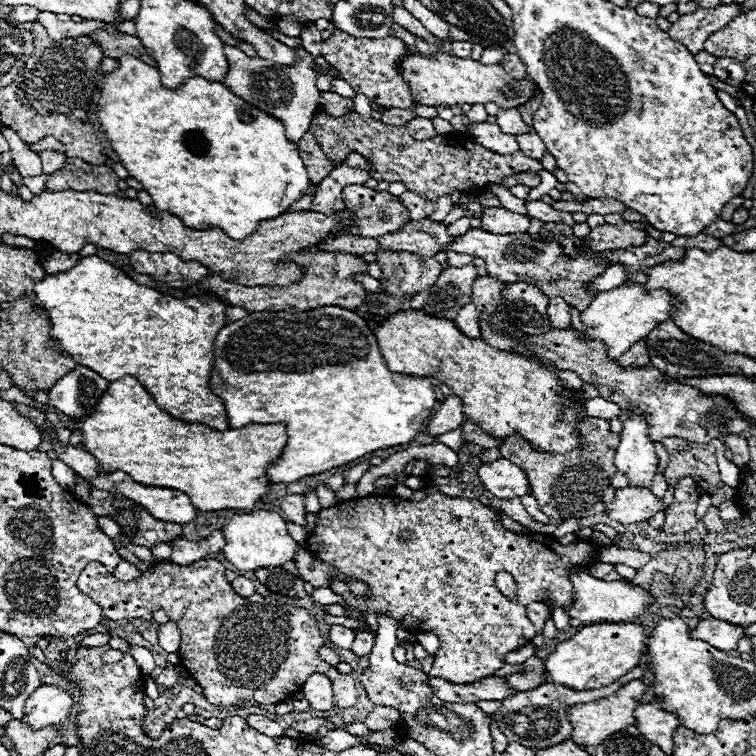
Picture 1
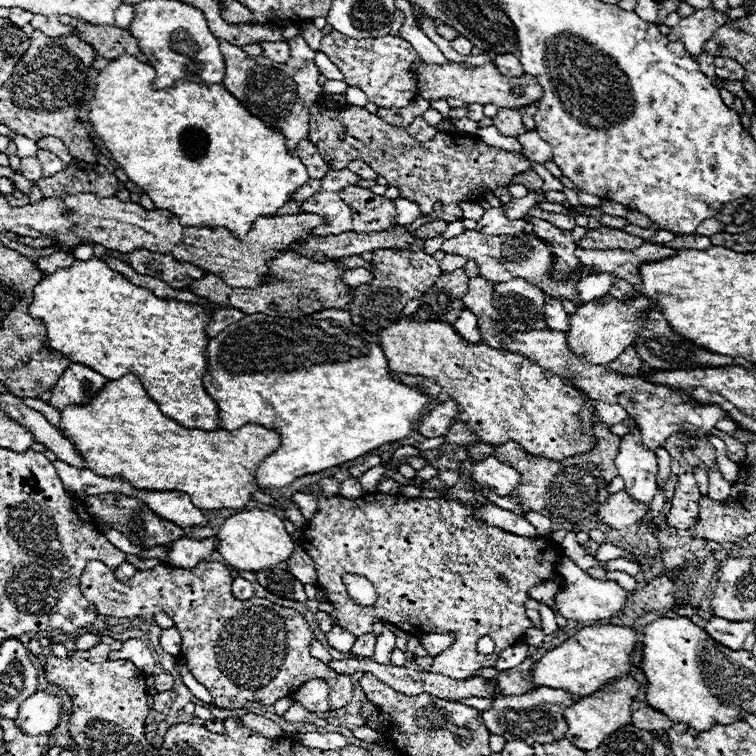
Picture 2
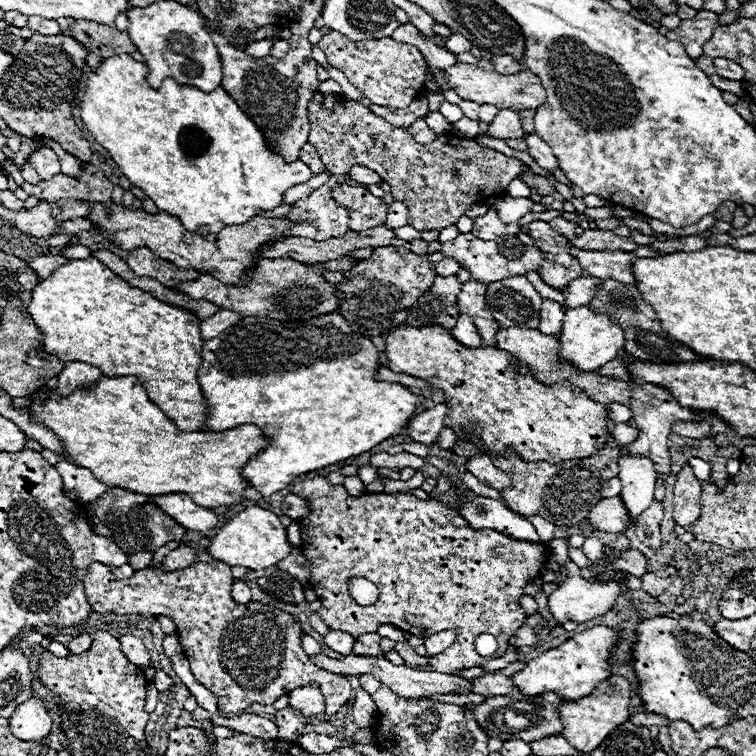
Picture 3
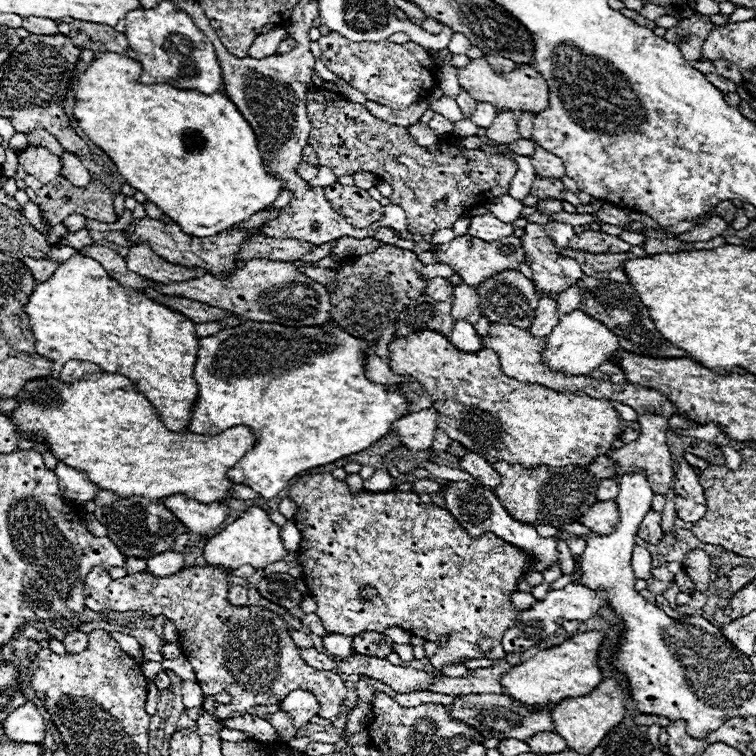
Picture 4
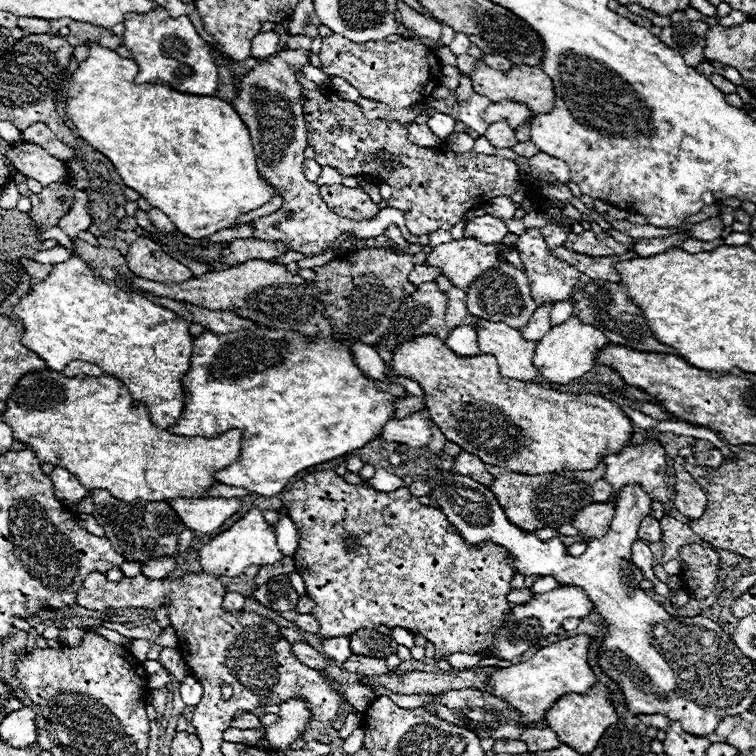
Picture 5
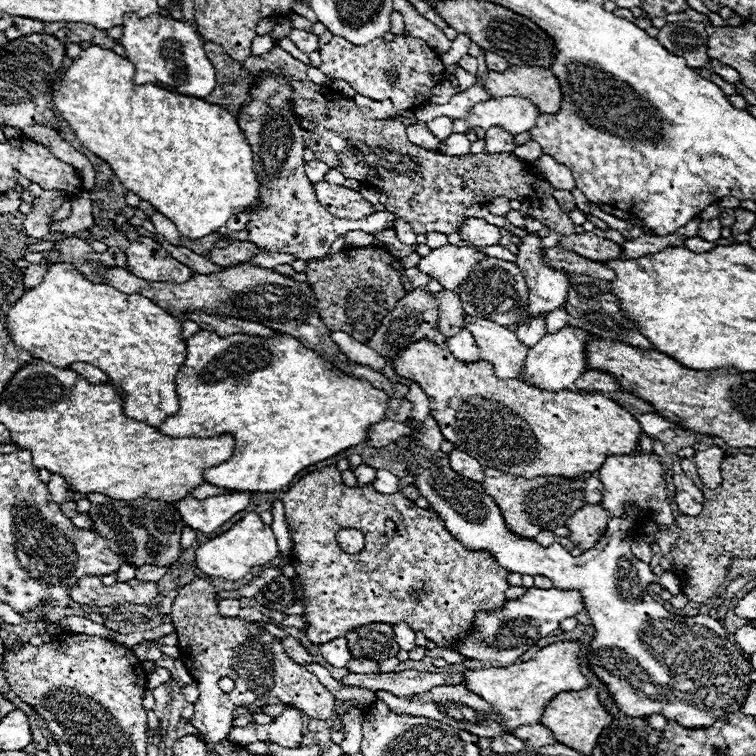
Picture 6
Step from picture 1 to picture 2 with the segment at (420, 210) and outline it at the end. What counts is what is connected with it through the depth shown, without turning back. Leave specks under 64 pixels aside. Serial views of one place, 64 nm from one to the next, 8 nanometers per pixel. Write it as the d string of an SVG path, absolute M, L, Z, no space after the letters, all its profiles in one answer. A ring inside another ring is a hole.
M396 198L394 204L396 204L396 220L394 222L398 226L412 224L420 216L420 210L416 208L416 204L414 202L408 202L406 198Z

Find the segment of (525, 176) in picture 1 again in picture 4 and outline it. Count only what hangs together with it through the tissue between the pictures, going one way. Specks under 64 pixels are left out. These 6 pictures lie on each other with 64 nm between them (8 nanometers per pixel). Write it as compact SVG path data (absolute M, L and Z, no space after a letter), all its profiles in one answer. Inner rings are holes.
M536 178L532 184L530 194L538 196L540 200L564 200L564 184L554 178Z

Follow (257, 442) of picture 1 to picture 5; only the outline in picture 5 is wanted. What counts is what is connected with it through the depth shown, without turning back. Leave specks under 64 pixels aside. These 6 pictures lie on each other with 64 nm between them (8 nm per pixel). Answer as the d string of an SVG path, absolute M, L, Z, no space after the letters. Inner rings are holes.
M50 368L38 370L38 372L28 372L28 374L24 374L24 376L18 380L18 384L14 386L12 394L10 394L8 400L6 400L6 410L2 412L2 420L12 428L12 434L14 434L14 438L16 438L18 442L28 444L28 448L36 454L36 458L40 460L40 464L48 462L48 464L52 464L54 468L60 468L60 466L62 466L62 468L66 468L70 474L74 474L74 476L80 480L80 484L82 484L84 488L88 488L88 490L96 490L96 488L98 488L98 490L108 490L114 498L124 500L124 502L132 502L132 500L136 500L136 498L142 498L142 500L174 500L174 498L184 498L184 496L188 496L188 498L202 498L204 492L206 492L206 488L212 486L212 484L216 484L216 480L212 480L212 472L216 472L216 470L220 470L220 468L232 464L232 462L238 458L238 454L240 454L240 442L242 442L240 430L228 430L228 432L224 432L224 434L220 434L220 436L216 436L216 438L204 438L204 436L174 436L174 434L170 434L170 432L166 432L166 430L162 430L162 428L156 428L156 426L150 422L148 410L146 410L144 406L138 406L138 408L132 406L130 392L128 392L126 386L122 386L120 380L110 378L110 376L100 376L100 378L84 378L84 376L64 378L62 372L54 372L54 370L50 370Z

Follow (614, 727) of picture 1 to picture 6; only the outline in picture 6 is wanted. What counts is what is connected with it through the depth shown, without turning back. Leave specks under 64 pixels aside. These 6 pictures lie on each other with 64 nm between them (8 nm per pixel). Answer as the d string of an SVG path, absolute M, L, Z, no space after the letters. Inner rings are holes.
M594 688L556 694L556 698L552 698L544 706L544 712L540 718L540 724L550 728L554 738L560 744L570 746L572 750L582 752L582 754L592 754L592 750L596 746L596 738L600 736L600 730L604 730L604 726L608 726L608 722L612 722L612 716L602 708L600 700L598 700L598 692Z

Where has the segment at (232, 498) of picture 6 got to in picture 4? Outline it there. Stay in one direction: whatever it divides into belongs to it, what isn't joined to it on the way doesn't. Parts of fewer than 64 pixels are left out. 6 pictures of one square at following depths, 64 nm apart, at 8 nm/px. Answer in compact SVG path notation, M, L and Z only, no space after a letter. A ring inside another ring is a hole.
M182 494L164 498L164 504L168 506L168 510L172 510L172 514L176 514L176 518L180 518L180 522L184 522L190 532L198 534L208 534L210 530L218 528L226 520L230 510L226 502L202 504Z

